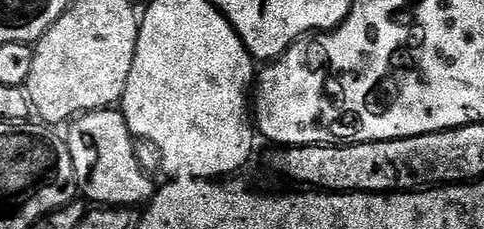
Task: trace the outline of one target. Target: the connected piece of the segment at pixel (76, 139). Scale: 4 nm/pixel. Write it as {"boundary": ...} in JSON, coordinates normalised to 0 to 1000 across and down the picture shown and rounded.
{"boundary":[[[246,476],[188,480],[182,498],[167,498],[149,520],[138,568],[136,616],[145,699],[153,716],[157,821],[167,852],[176,847],[171,860],[184,886],[190,878],[207,908],[289,908],[312,882],[318,808],[306,782],[304,751],[289,729],[289,690],[281,677],[283,624],[264,572],[260,524]]]}

